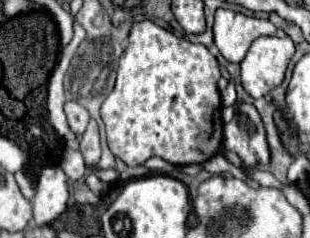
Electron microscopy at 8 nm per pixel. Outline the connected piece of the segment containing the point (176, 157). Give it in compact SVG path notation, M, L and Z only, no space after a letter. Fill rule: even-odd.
M149 19L133 23L129 31L129 45L119 59L115 87L101 105L101 119L105 123L111 153L129 167L143 165L149 157L161 157L173 165L201 165L217 155L223 145L223 105L217 89L219 77L219 63L205 45L177 37Z

